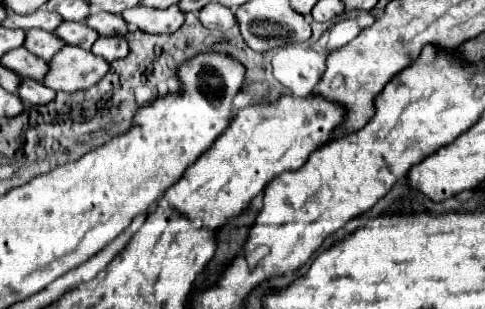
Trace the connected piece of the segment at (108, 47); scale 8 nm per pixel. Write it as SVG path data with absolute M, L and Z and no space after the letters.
M97 38L91 52L105 58L107 62L113 62L113 60L125 58L129 54L129 48L125 38Z

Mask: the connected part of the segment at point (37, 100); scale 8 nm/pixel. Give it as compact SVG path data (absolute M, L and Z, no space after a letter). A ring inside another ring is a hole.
M23 78L21 80L17 94L21 94L21 100L25 104L31 104L31 106L49 104L55 98L55 92L53 90L45 88L45 84L41 84L37 80L29 80L29 78Z

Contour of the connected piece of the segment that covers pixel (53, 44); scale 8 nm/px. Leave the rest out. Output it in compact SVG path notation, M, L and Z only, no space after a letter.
M29 30L25 32L25 42L23 46L33 52L35 56L43 58L45 62L49 62L63 46L65 42L63 40L57 40L51 32L41 32L41 30Z

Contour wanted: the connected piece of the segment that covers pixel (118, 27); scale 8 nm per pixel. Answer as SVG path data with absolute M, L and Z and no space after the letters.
M93 12L85 20L85 24L97 30L99 36L125 36L127 34L125 20L121 20L119 14L111 14L111 12Z

